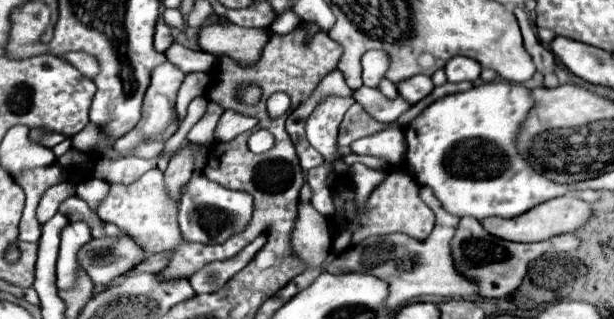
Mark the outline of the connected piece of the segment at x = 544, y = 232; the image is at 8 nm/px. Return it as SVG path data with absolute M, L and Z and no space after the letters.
M565 195L565 197L549 199L547 203L541 203L539 207L533 207L531 211L527 211L515 219L485 219L485 221L481 221L481 225L485 227L485 231L489 231L491 235L495 235L499 239L519 241L519 243L535 243L535 241L551 239L555 235L573 233L579 227L583 227L589 219L591 219L591 205L573 195Z

